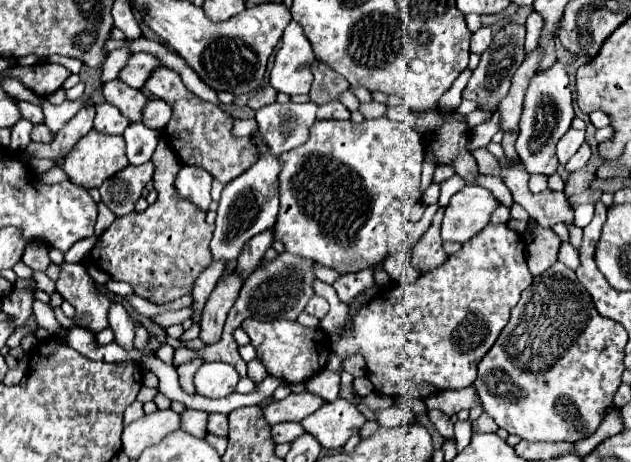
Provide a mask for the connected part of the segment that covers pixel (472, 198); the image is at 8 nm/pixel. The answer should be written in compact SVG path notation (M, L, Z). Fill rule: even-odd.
M466 185L452 195L446 207L440 229L442 241L466 243L490 223L490 215L498 207L500 201L492 195L492 191L478 185Z

